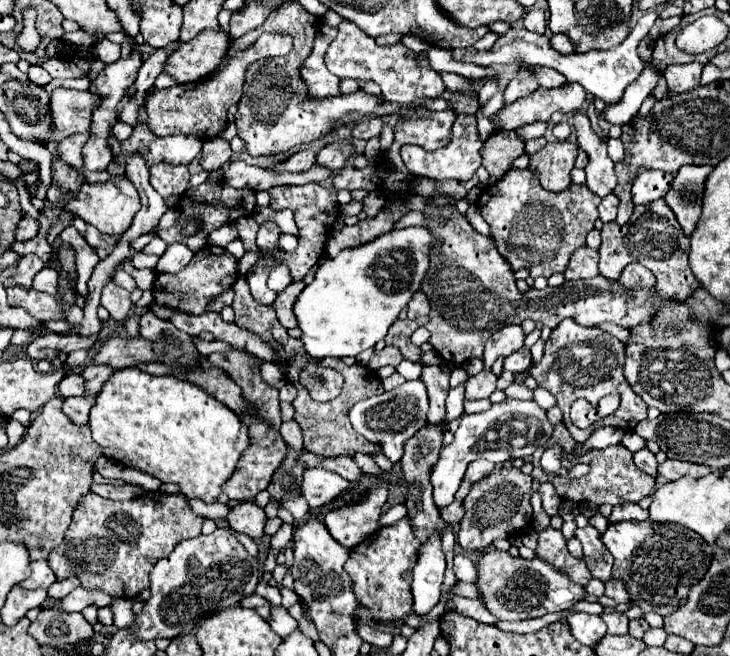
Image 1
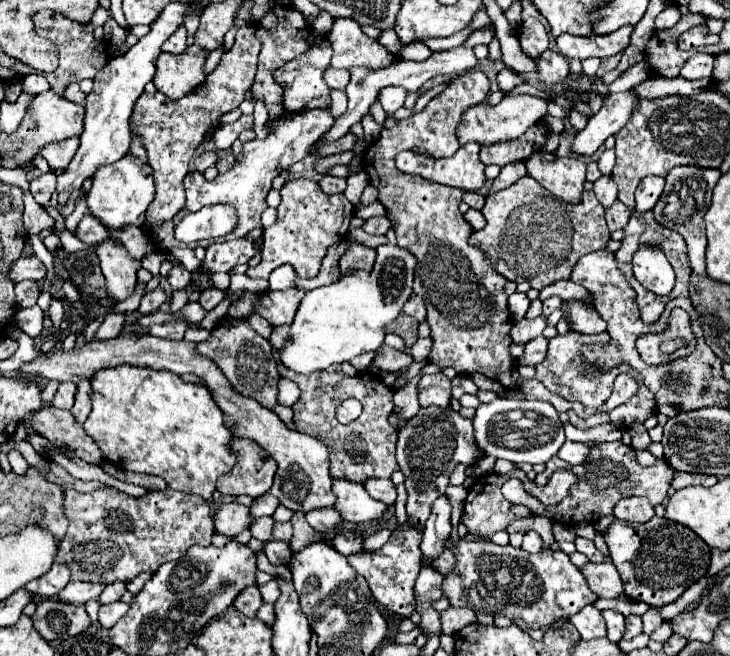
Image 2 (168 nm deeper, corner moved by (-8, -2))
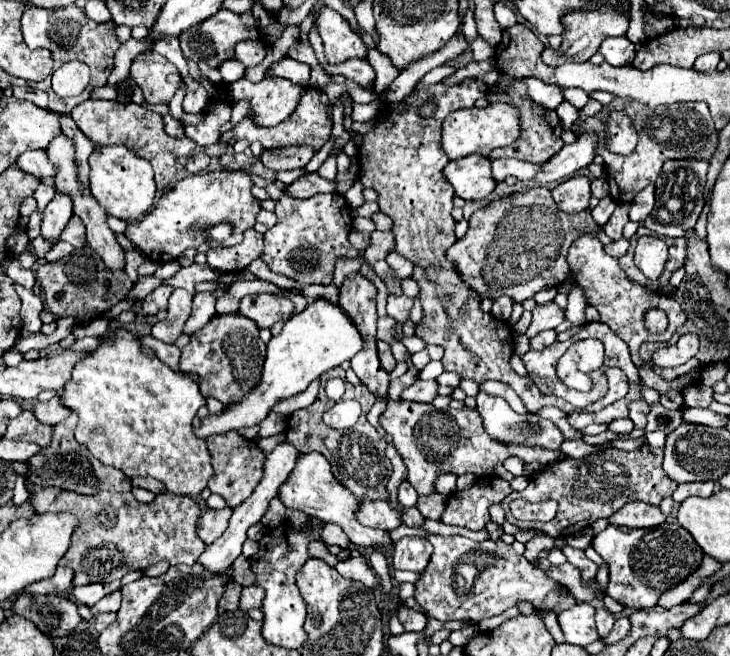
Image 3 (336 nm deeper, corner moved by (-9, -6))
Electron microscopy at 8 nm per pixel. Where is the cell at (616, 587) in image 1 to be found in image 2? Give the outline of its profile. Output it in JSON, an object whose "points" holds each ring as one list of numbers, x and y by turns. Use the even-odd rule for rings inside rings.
{"points":[[611,560,599,562,599,564,585,564,581,572,587,578,587,584,599,598,619,598,623,596,623,584,619,582,619,574]]}

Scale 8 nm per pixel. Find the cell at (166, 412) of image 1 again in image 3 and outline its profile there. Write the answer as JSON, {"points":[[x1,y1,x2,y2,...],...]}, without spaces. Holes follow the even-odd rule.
{"points":[[118,328,110,340,104,340,102,346,92,352,90,358,86,358,84,362,78,362,78,364,74,366,74,370,72,370,72,380,70,380,68,386,64,388,62,400,64,400,64,406,76,410,78,416,80,416,78,428,76,428,76,440,78,440,80,444,84,444,84,446,92,452,92,456,98,458,102,464,114,466,114,468,122,470,128,478,136,478,136,476,138,476,138,470,140,470,140,476,152,476,152,478,160,480,160,482,166,486,166,492,172,492,172,494,176,494,176,496,200,496,202,490,208,486,208,480,210,480,212,474,214,474,212,464,210,464,212,456,210,456,210,452,208,452,208,448,206,448,206,440,204,440,204,438,198,438,198,436,194,434,194,428,192,428,192,420,194,420,196,412,198,412,202,406,206,406,206,398,200,394,200,388,198,388,198,384,196,384,194,380,190,380,188,376,182,376,182,374,170,370,164,362,160,362,160,360,156,358,156,354,154,354,150,348,144,348,144,346,140,344,140,340,134,338,126,328]]}

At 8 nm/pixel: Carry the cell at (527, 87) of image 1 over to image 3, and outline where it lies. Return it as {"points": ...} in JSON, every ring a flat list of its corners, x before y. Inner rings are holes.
{"points":[[600,6,600,8,592,8,592,10,576,10,576,12,568,12,564,16,564,26,566,26,566,32,564,32,564,42,558,50,552,50,552,48,546,48,542,52,542,58,546,64,550,66,560,66,560,64,566,64,566,62,586,62,592,58,592,54,598,52,598,46,600,42,604,40,602,36,620,36,620,34,626,34,628,30,628,22,630,22,630,12,628,10,620,10,618,6]]}

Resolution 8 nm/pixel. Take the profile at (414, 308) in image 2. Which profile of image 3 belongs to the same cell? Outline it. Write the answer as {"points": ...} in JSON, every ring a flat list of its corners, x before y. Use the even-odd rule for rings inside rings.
{"points":[[388,296,388,304,386,304,388,316,392,316,392,318,396,318,400,324,404,324,404,322,408,320,408,316,410,316,412,304,414,304,414,300,408,298,408,296,400,296,400,298]]}

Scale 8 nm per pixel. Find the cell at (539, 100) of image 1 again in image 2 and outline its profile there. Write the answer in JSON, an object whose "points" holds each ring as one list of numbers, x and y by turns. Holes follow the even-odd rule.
{"points":[[505,94,503,100,497,106,491,106,487,102,475,104,463,112,463,118,457,128,457,138,459,144,467,142,477,142,481,146,495,144,495,142,505,142,505,140,515,140,519,138,527,128,531,128,535,122,539,122,547,114,547,100,529,96,529,94]]}

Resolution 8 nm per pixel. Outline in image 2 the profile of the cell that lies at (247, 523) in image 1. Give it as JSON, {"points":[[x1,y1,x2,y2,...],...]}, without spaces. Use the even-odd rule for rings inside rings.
{"points":[[229,502,229,504,221,504,217,514,213,516,215,522,215,532,223,534,223,536,235,536,239,534,243,528,249,528,253,518,249,516,249,508]]}

